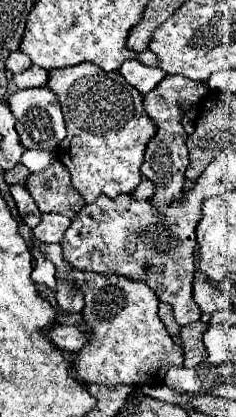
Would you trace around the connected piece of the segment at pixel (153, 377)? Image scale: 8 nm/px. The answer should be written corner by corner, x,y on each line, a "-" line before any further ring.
31,234
33,246
57,268
59,282
71,282
83,292
85,308
83,320
91,330
91,342
83,346
83,350
73,352
73,364
77,370
77,378
83,382
95,382
103,386
117,384
163,384
165,372
171,366
183,366
183,350
171,340
163,322
157,316
155,292
139,280
123,278
119,274
95,274
75,270
63,258
61,244
43,244

